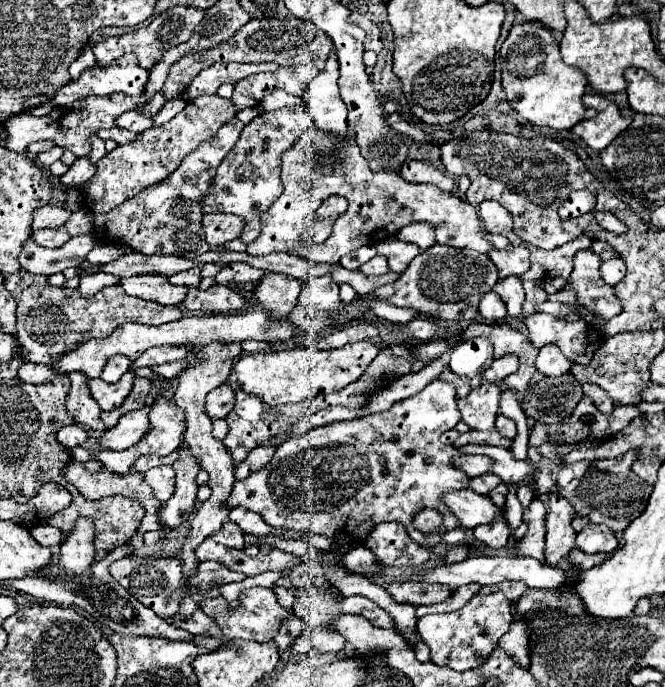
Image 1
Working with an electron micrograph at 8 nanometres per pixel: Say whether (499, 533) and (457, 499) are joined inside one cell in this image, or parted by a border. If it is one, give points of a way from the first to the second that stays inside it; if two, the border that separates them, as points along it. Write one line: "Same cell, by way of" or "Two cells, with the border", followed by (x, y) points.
Two cells, with the border (471, 533), (477, 526), (480, 526), (481, 524), (488, 524), (489, 522), (492, 522), (496, 517), (499, 517), (499, 514), (504, 513)

